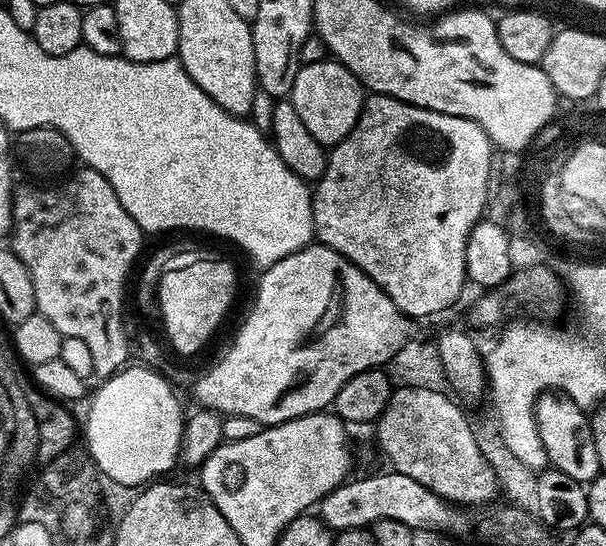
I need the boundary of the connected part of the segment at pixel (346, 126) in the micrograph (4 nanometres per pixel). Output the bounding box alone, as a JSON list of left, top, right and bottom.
[290,60,365,148]

